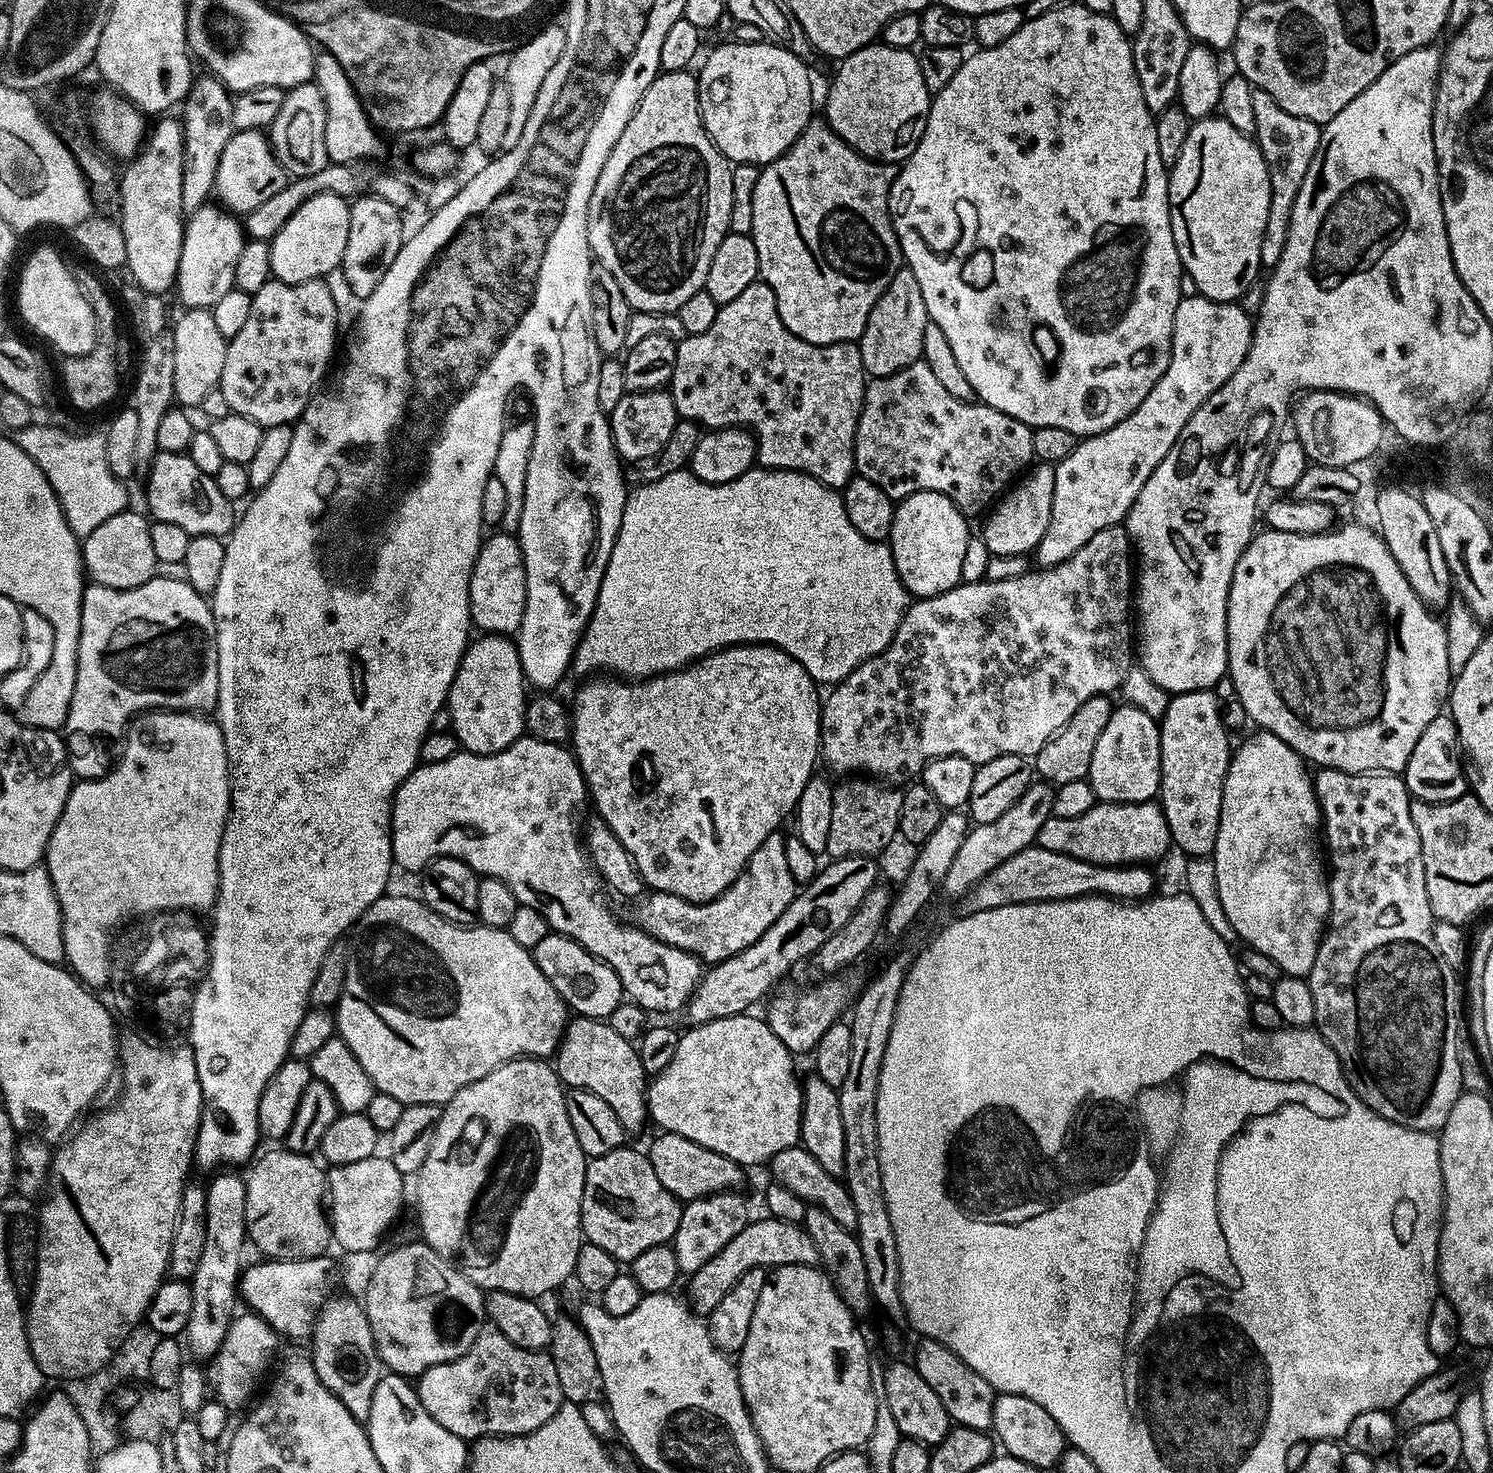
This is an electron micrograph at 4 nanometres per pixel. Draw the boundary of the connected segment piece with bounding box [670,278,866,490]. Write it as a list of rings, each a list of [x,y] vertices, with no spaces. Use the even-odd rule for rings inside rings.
[[[757,278],[753,284],[746,286],[734,302],[726,302],[720,305],[718,314],[710,326],[697,336],[685,336],[676,346],[676,365],[670,391],[672,401],[676,407],[676,414],[680,420],[691,420],[693,424],[700,425],[701,429],[714,428],[747,428],[756,437],[756,458],[759,467],[781,468],[791,472],[804,472],[807,476],[813,476],[818,482],[822,482],[828,488],[843,490],[851,482],[856,472],[856,459],[854,458],[854,446],[856,445],[856,431],[858,430],[858,418],[864,405],[864,389],[866,387],[866,373],[859,343],[847,344],[811,344],[786,330],[782,318],[778,314],[778,302],[774,298],[774,290],[763,280]]]

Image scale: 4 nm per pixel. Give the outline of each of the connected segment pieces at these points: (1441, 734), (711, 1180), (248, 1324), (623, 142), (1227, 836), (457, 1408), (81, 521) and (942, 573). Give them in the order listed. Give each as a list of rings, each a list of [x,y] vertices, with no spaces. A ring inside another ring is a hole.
[[[1441,714],[1434,718],[1434,722],[1430,722],[1430,726],[1426,726],[1426,730],[1422,730],[1422,738],[1414,742],[1414,750],[1402,775],[1409,797],[1431,804],[1441,804],[1469,791],[1470,780],[1469,777],[1464,777],[1464,768],[1466,772],[1460,747],[1460,732],[1456,729],[1451,715]]]
[[[661,1131],[660,1137],[646,1148],[650,1166],[654,1166],[654,1174],[658,1174],[658,1182],[670,1190],[681,1202],[697,1200],[699,1196],[713,1196],[715,1192],[727,1192],[739,1189],[744,1180],[745,1169],[738,1162],[718,1154],[714,1150],[706,1150],[706,1146],[698,1146],[698,1142],[690,1142],[690,1138],[682,1138],[682,1134]]]
[[[248,1310],[245,1313],[245,1316],[243,1313],[233,1320],[220,1347],[220,1353],[214,1358],[214,1398],[230,1410],[249,1407],[250,1401],[257,1395],[256,1383],[263,1378],[264,1371],[271,1366],[272,1359],[276,1356],[278,1333],[255,1312]]]
[[[688,70],[661,71],[640,99],[622,138],[614,142],[588,203],[588,247],[595,263],[614,274],[626,302],[635,311],[675,313],[682,302],[703,289],[714,250],[730,231],[731,213],[732,168],[704,129],[697,77]]]
[[[1263,730],[1253,731],[1253,736],[1231,753],[1228,761],[1228,773],[1224,779],[1222,790],[1222,814],[1218,826],[1218,842],[1211,859],[1218,874],[1218,898],[1222,898],[1222,910],[1226,910],[1226,918],[1230,918],[1230,926],[1234,926],[1237,937],[1245,940],[1249,949],[1261,952],[1267,958],[1273,959],[1284,974],[1289,976],[1307,977],[1308,971],[1314,966],[1314,958],[1318,954],[1318,946],[1324,938],[1328,914],[1332,910],[1332,899],[1328,893],[1329,873],[1326,871],[1326,856],[1322,851],[1322,813],[1320,810],[1320,798],[1316,795],[1316,786],[1313,773],[1308,773],[1309,765],[1303,756],[1299,756],[1295,750],[1282,738],[1278,738],[1272,732]]]
[[[490,1322],[480,1329],[474,1346],[470,1346],[465,1356],[430,1366],[430,1370],[422,1373],[418,1391],[426,1414],[438,1426],[446,1426],[450,1434],[458,1434],[466,1442],[490,1436],[525,1436],[550,1422],[565,1403],[551,1355],[547,1351],[531,1352],[514,1346]]]
[[[33,422],[14,433],[16,445],[46,474],[54,494],[60,499],[66,522],[78,538],[94,534],[97,526],[102,526],[106,518],[125,511],[129,507],[125,481],[110,474],[106,463],[106,442],[98,431],[79,436],[76,432],[67,432],[64,428],[55,428],[52,424]]]
[[[915,492],[895,505],[896,516],[892,519],[890,547],[898,578],[902,578],[904,589],[913,597],[937,596],[961,583],[962,562],[966,558],[966,546],[970,539],[969,521],[956,511],[954,502],[937,492]]]

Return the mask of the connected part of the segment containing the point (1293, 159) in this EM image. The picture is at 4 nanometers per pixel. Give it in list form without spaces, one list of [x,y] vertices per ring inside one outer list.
[[[1253,88],[1254,130],[1256,144],[1260,147],[1266,170],[1270,174],[1270,214],[1266,218],[1266,230],[1262,234],[1261,269],[1271,270],[1278,266],[1282,250],[1286,250],[1286,238],[1290,234],[1290,216],[1294,214],[1294,200],[1302,182],[1306,182],[1306,170],[1314,162],[1314,154],[1320,145],[1321,125],[1310,122],[1310,118],[1298,118],[1278,106],[1270,94],[1261,88]]]

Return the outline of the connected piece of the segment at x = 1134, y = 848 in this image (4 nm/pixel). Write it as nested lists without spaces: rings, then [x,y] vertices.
[[[1147,800],[1137,804],[1097,802],[1078,818],[1058,818],[1051,815],[1038,830],[1035,847],[1058,850],[1079,860],[1095,864],[1143,864],[1164,856],[1173,847],[1170,826],[1166,826],[1164,810],[1159,803]]]

